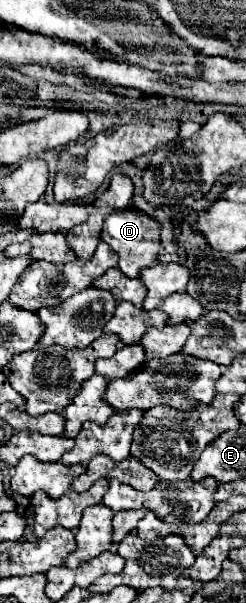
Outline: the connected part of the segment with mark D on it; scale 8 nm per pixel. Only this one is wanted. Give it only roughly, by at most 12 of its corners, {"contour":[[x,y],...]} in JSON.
{"contour":[[114,210],[100,236],[136,278],[156,264],[162,224],[142,210]]}

